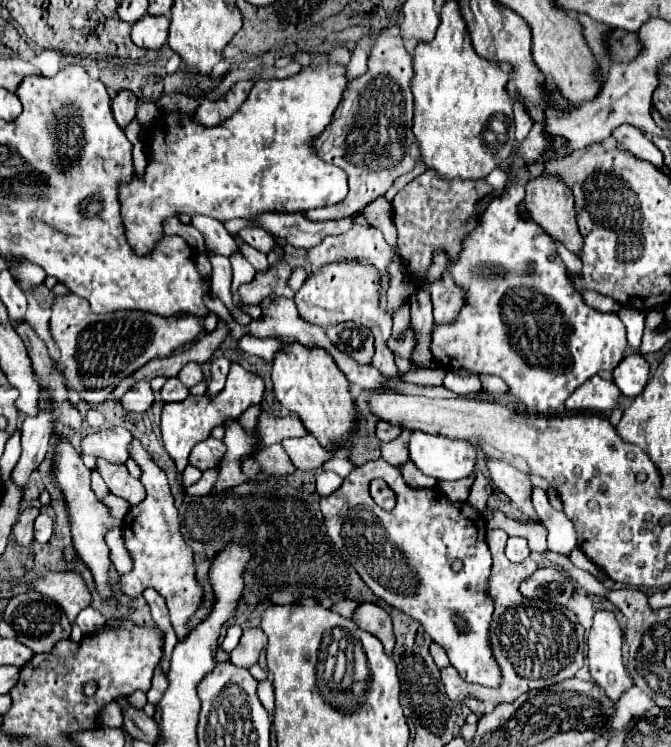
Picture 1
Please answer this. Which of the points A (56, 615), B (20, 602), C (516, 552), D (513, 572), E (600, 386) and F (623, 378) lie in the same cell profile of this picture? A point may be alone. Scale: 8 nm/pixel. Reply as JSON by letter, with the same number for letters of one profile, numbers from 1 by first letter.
{"A":1,"B":1,"C":2,"D":3,"E":4,"F":5}

